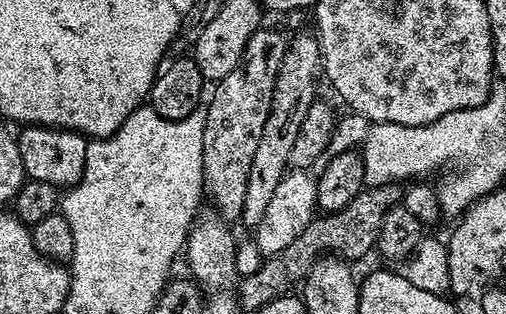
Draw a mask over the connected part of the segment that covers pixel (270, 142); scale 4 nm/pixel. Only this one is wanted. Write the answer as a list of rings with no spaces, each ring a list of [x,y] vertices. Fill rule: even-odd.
[[[313,34],[291,38],[284,53],[284,61],[280,65],[280,73],[276,77],[276,89],[272,93],[272,109],[268,113],[268,121],[264,121],[264,133],[260,133],[260,141],[256,144],[256,154],[252,157],[252,169],[248,169],[248,193],[244,195],[244,209],[241,217],[241,222],[247,223],[247,228],[257,227],[260,217],[264,217],[273,195],[276,194],[276,185],[280,185],[280,181],[286,176],[292,147],[296,145],[296,137],[299,136],[301,126],[304,125],[308,109],[314,104],[315,99],[319,98],[318,82],[323,82],[323,79],[322,50],[317,38]]]

